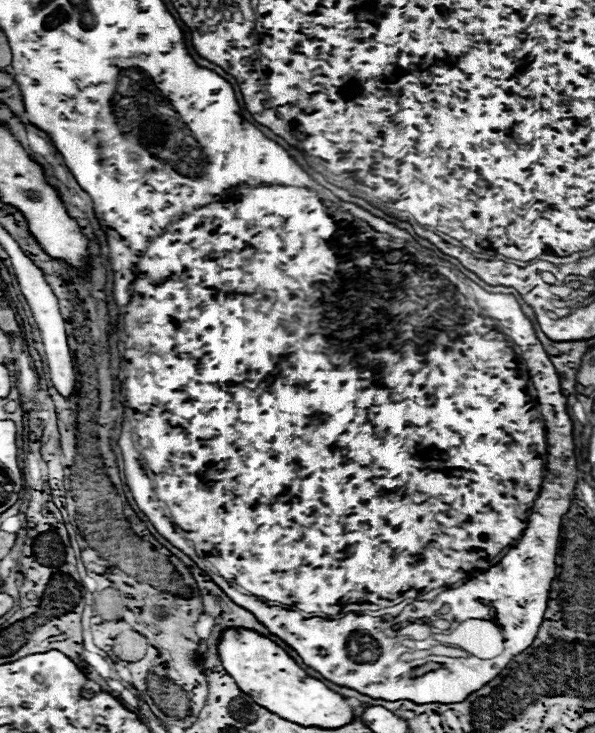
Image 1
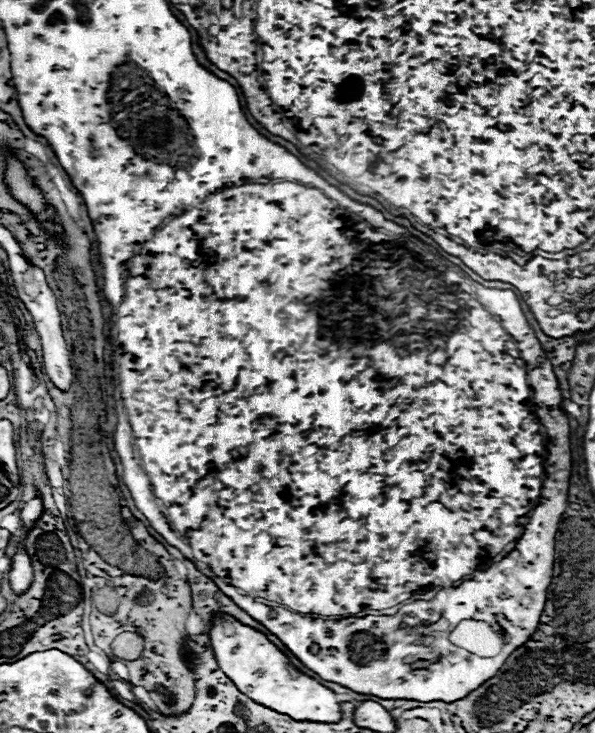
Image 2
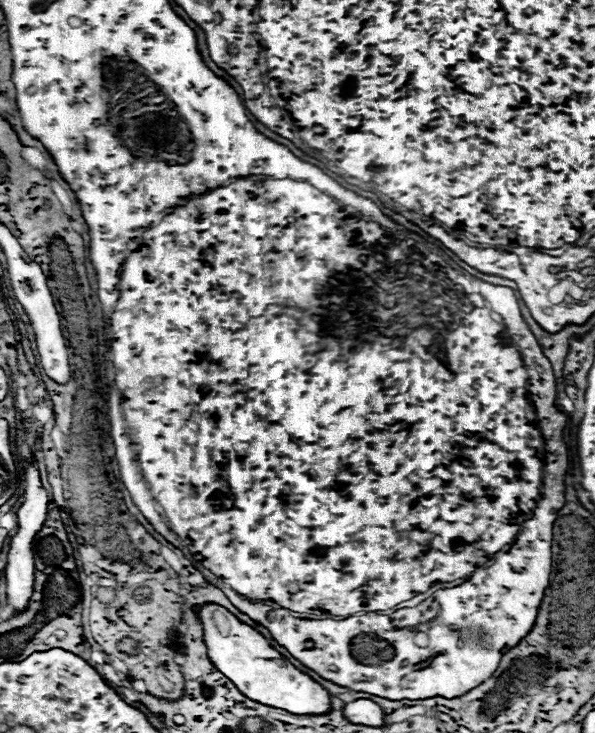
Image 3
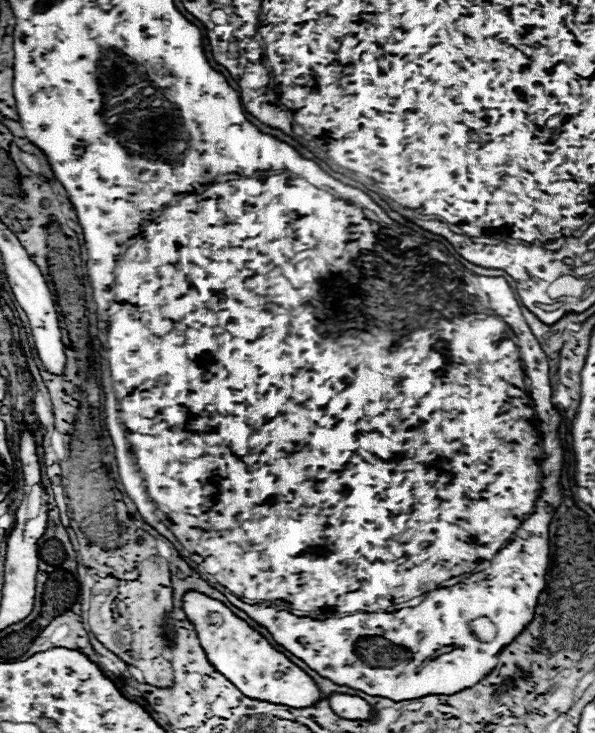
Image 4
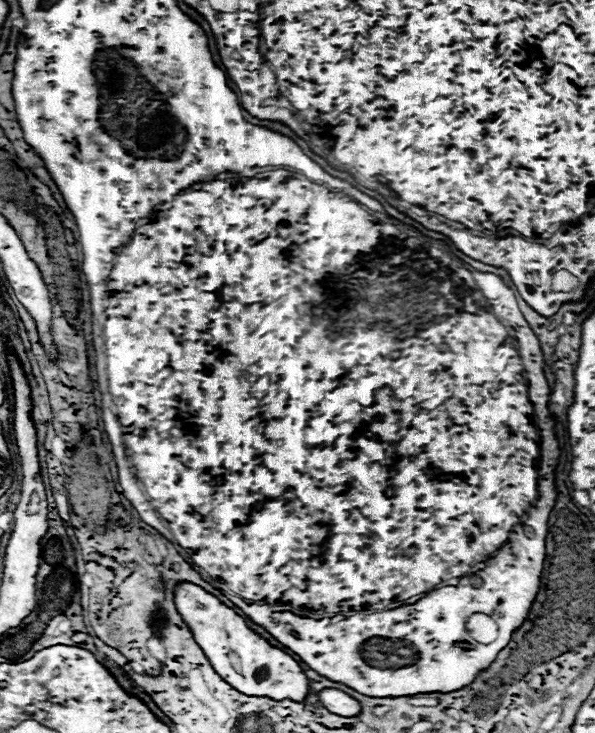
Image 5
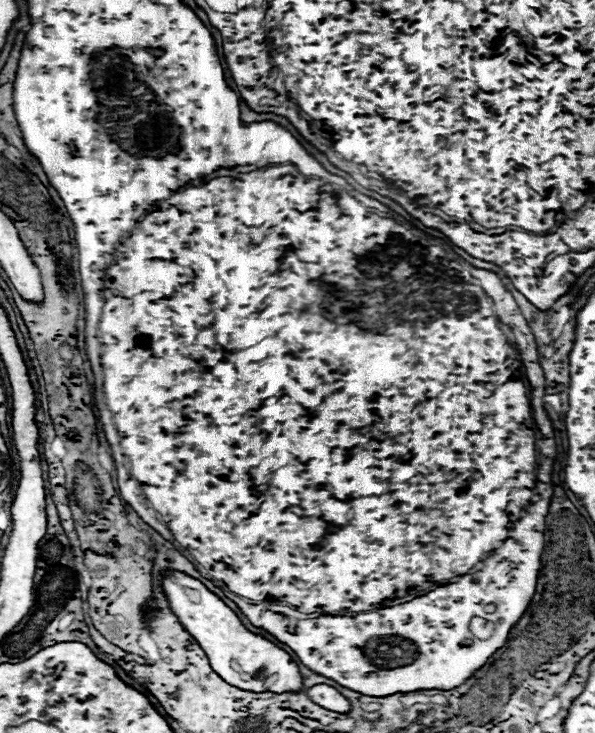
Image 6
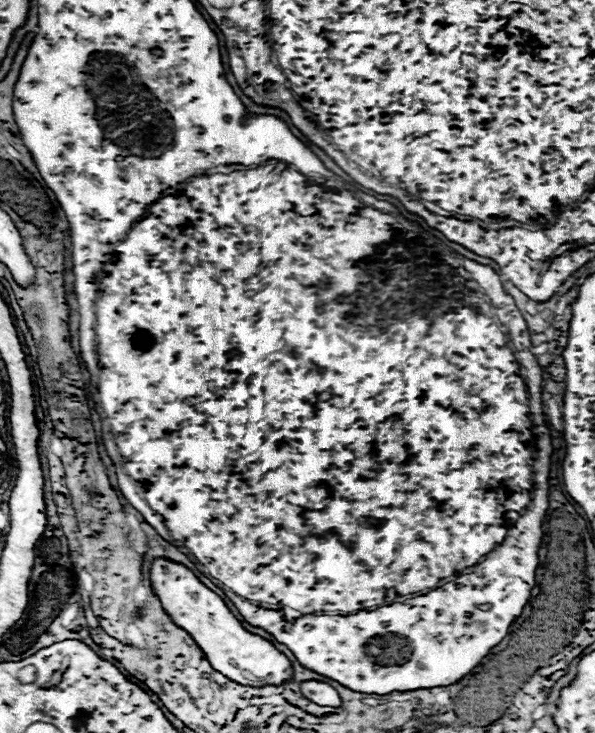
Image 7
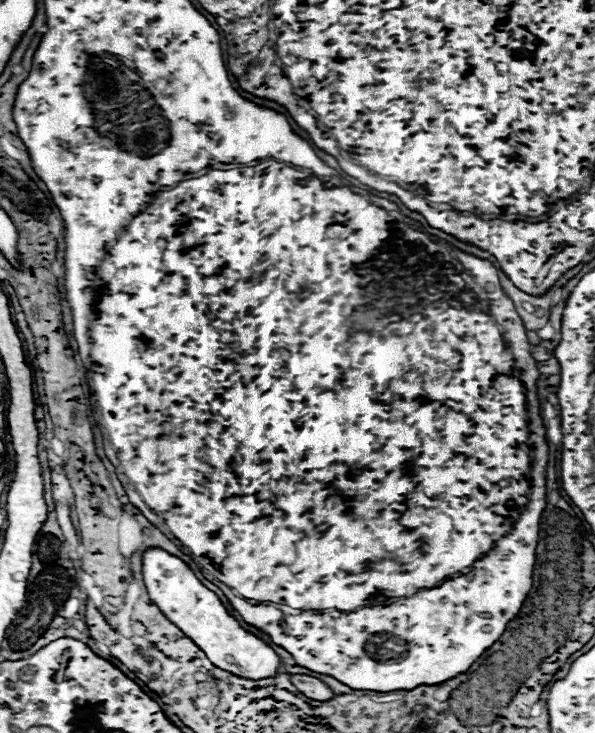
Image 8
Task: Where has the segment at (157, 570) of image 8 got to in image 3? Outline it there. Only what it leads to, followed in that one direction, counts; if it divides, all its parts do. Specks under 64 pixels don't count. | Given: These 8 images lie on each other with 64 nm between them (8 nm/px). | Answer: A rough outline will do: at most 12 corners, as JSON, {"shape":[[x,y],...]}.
{"shape":[[226,608],[200,610],[212,664],[250,700],[332,712],[332,696]]}

